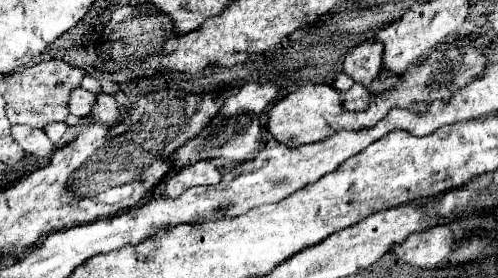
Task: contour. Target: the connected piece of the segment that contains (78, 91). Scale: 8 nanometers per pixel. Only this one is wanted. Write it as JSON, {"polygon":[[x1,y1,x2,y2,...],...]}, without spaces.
{"polygon":[[78,86,78,88,74,88,74,90,70,92,68,110,70,110,70,114,84,118,84,116,90,114,94,102,96,102,96,96,94,96,92,92,88,92,88,90,84,90,84,88]]}

